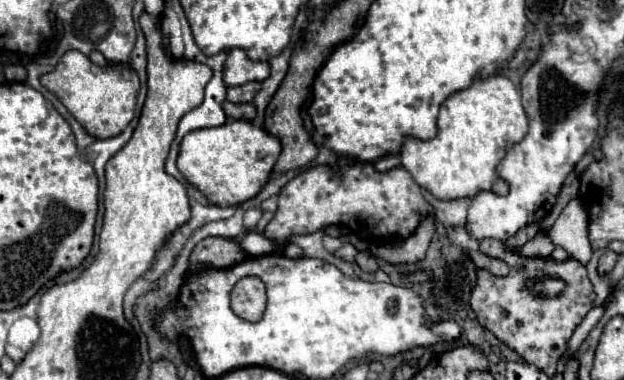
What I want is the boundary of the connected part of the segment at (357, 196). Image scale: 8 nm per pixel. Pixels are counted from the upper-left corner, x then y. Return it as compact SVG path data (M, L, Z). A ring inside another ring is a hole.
M340 155L336 173L330 173L328 165L314 165L298 173L282 187L278 197L278 211L268 223L264 235L278 241L278 251L284 249L284 241L290 235L314 233L326 225L350 227L352 223L360 223L378 239L408 239L418 229L422 219L432 213L432 205L424 199L422 187L404 167L394 167L380 173L372 167L372 163L348 163L348 157Z

